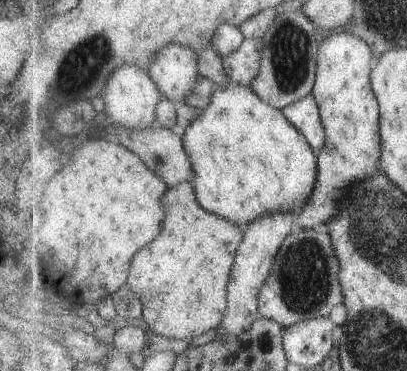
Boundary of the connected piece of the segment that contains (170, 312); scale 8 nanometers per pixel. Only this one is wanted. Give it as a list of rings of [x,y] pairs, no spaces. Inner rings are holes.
[[[192,181],[180,182],[176,186],[169,187],[160,202],[170,212],[170,226],[166,230],[166,222],[164,222],[164,230],[160,238],[156,238],[156,242],[148,244],[144,250],[140,250],[140,254],[132,258],[131,274],[127,284],[143,303],[141,322],[145,327],[158,336],[189,342],[208,330],[219,329],[224,318],[227,317],[229,282],[245,229],[228,218],[222,218],[205,210],[196,198]]]

